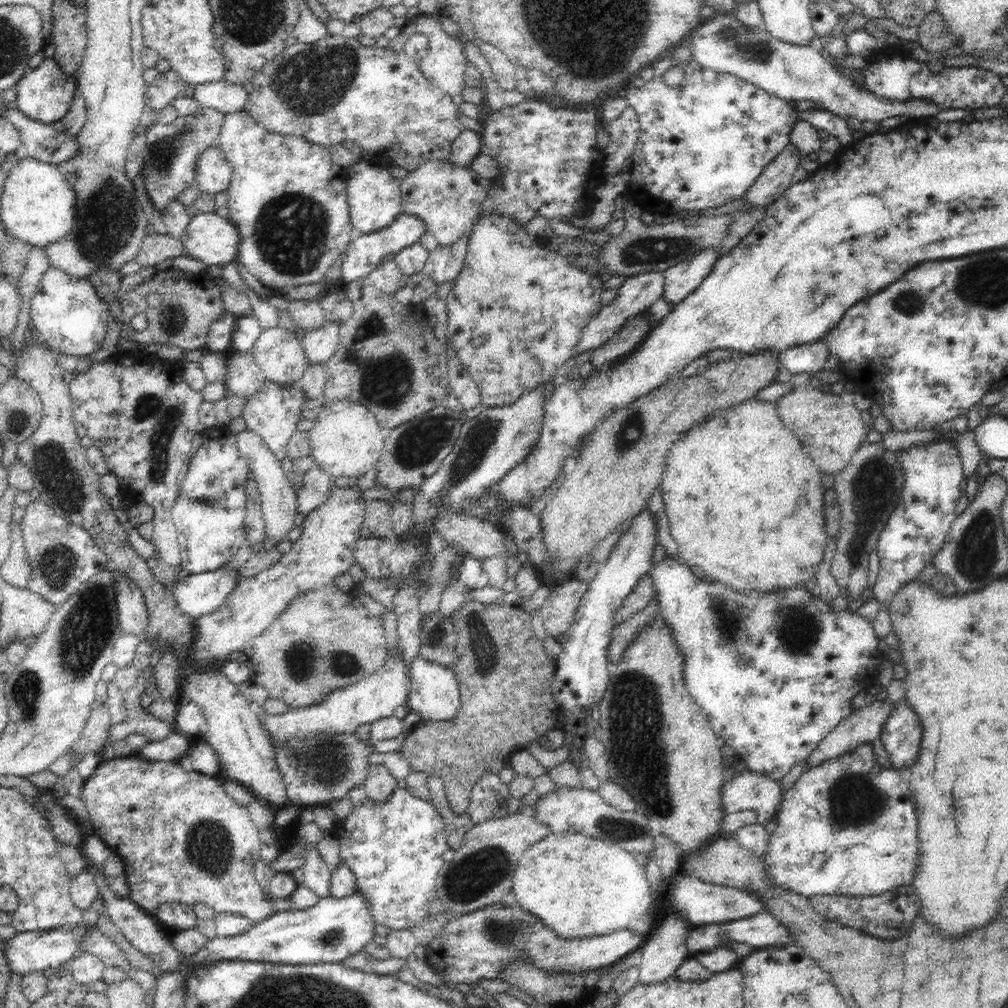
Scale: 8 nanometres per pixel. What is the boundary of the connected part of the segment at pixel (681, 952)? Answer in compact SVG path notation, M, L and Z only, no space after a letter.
M673 912L658 928L650 931L641 946L640 983L659 983L674 977L679 964L692 955L686 943L686 934L691 928L692 924Z

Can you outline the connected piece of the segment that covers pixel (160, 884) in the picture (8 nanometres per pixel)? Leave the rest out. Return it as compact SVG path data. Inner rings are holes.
M136 753L126 757L115 757L114 759L104 758L98 764L97 769L91 777L84 782L79 798L81 798L90 814L91 824L95 828L94 834L97 834L123 860L125 866L124 875L127 878L128 885L127 898L135 902L146 913L154 916L156 910L158 910L158 906L170 904L170 902L179 902L186 906L205 904L217 914L237 914L238 916L247 918L253 924L258 924L275 913L272 901L266 899L261 886L255 878L254 864L256 864L256 860L260 857L261 842L259 833L261 830L258 830L258 827L254 824L252 818L250 818L247 806L242 806L234 802L234 799L230 798L230 795L224 791L222 784L215 777L209 777L194 770L184 770L179 762L164 762L162 760L152 762Z

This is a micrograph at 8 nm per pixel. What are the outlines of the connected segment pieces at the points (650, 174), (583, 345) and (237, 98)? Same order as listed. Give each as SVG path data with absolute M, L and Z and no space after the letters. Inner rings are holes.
M663 56L652 63L652 80L643 84L636 81L626 88L625 100L638 115L641 126L640 137L632 156L633 164L628 169L631 179L627 196L639 204L642 210L653 214L678 211L701 211L716 208L740 199L742 194L756 182L765 166L768 166L778 154L791 143L792 126L803 120L814 128L826 130L838 138L842 147L855 140L847 120L835 116L824 109L796 110L792 101L777 98L740 78L722 71L704 69L692 60L680 64L670 57ZM680 65L684 69L685 79L679 88L667 86L663 80L665 72L672 66Z
M656 270L640 273L631 277L625 278L621 283L621 287L617 292L614 300L603 306L602 310L586 325L580 334L580 340L576 344L575 354L572 356L579 356L586 353L588 350L596 349L602 344L606 343L608 339L612 338L616 334L616 330L620 326L624 326L626 322L642 312L642 310L648 309L658 298L663 296L664 290L664 275L662 272Z
M220 80L194 86L194 95L200 106L212 108L224 115L243 111L250 92L242 85L232 85Z

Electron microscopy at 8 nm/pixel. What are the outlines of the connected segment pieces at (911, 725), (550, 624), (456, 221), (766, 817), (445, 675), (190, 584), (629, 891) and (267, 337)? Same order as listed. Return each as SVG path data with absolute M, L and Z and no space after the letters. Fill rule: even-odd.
M906 700L892 707L890 716L884 722L880 740L888 753L891 766L908 771L918 758L922 726L918 722L918 715Z
M574 577L570 581L565 581L551 590L550 596L541 608L541 615L544 621L547 636L558 636L572 626L576 616L580 599L588 590L587 584Z
M428 160L422 162L418 168L400 180L400 190L402 191L402 209L404 214L420 219L425 224L425 230L433 233L435 241L439 246L450 246L454 244L464 234L469 234L473 229L473 222L481 212L482 202L488 196L493 181L480 176L474 169L466 166L456 166L446 160Z
M744 770L739 772L732 780L723 784L722 798L720 799L721 809L725 814L742 812L742 810L753 810L758 813L758 823L766 825L777 814L778 806L783 798L781 792L779 780Z
M416 657L409 667L410 694L404 706L419 714L422 721L447 721L458 714L461 705L460 690L454 671L450 666L430 662L428 659Z
M220 568L203 574L189 574L184 580L176 581L172 592L179 611L192 620L213 614L240 584L238 572Z
M552 833L529 846L518 860L511 890L522 909L530 910L558 936L567 939L602 936L622 929L632 931L640 918L650 914L652 902L645 869L630 851L609 840L573 833Z
M286 328L262 330L250 352L266 380L280 385L294 384L307 370L301 337Z

